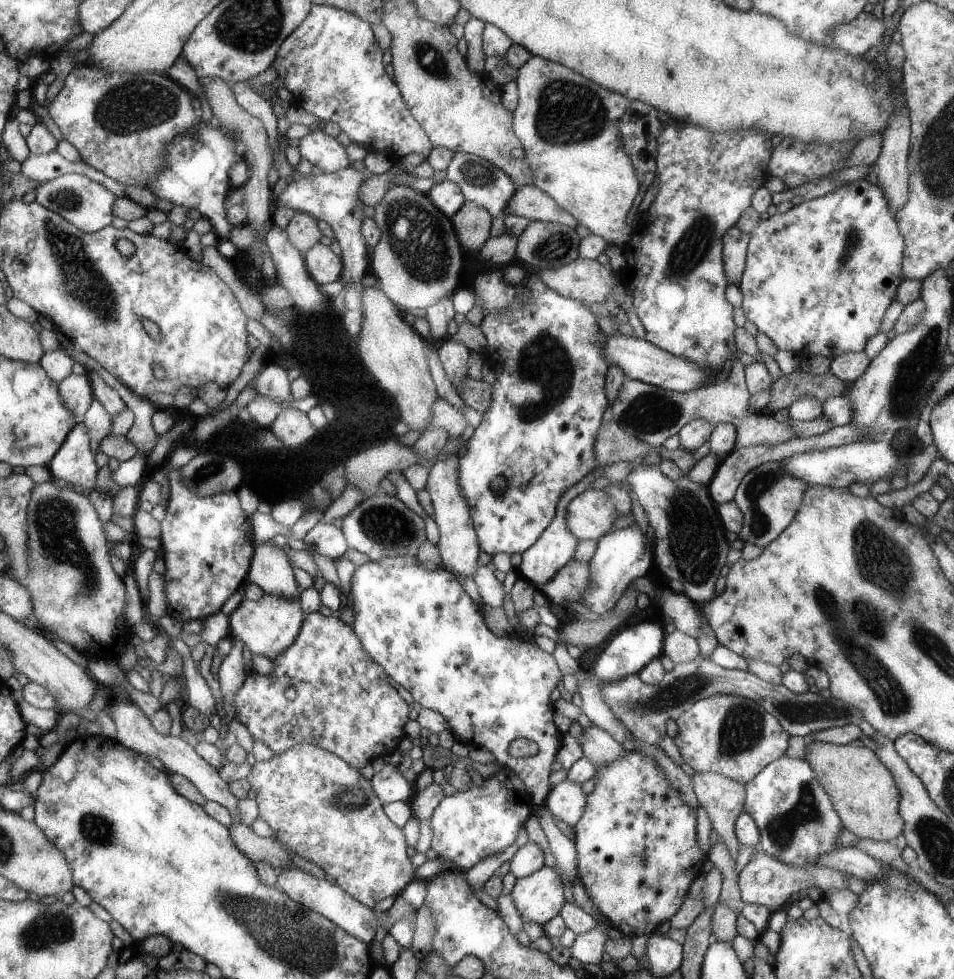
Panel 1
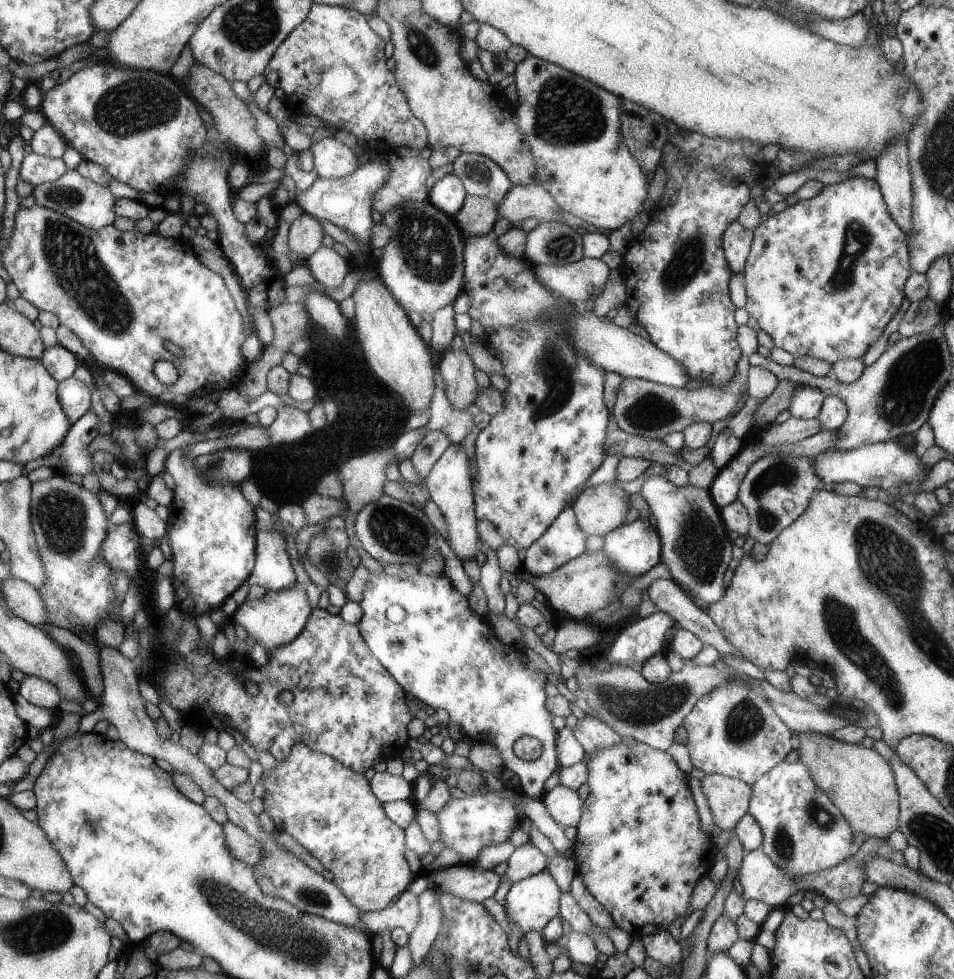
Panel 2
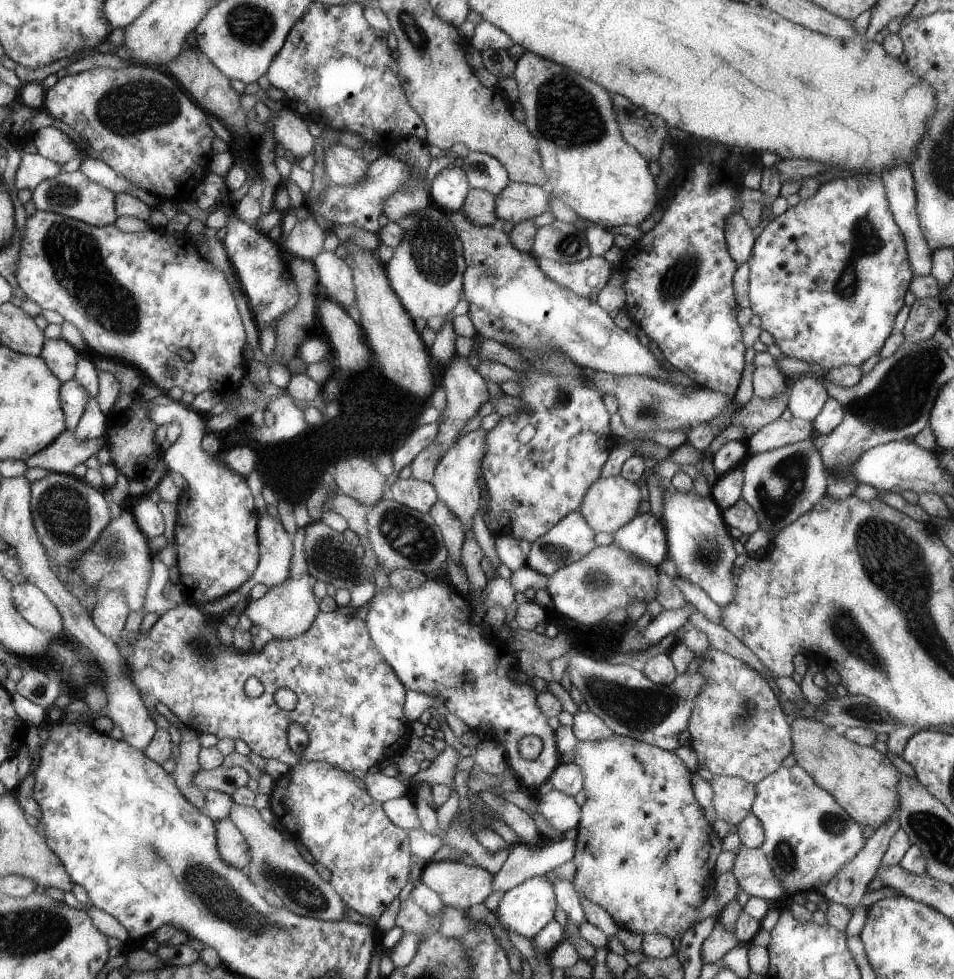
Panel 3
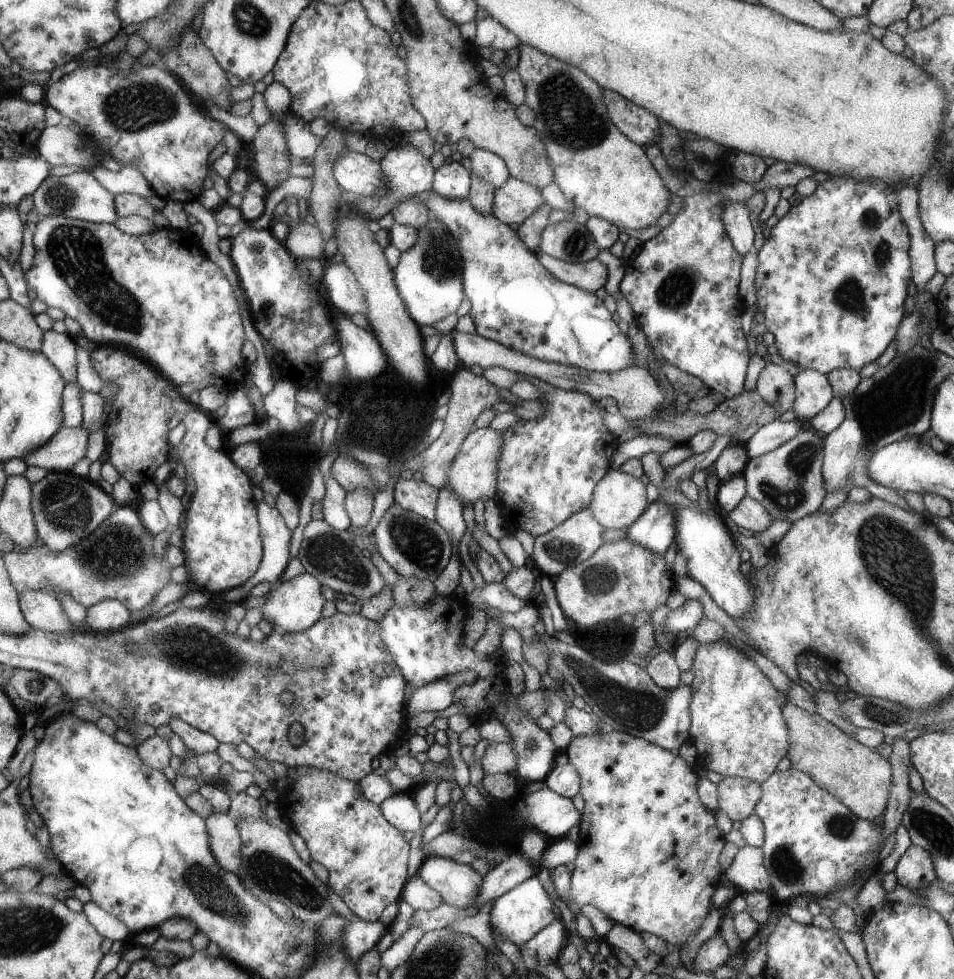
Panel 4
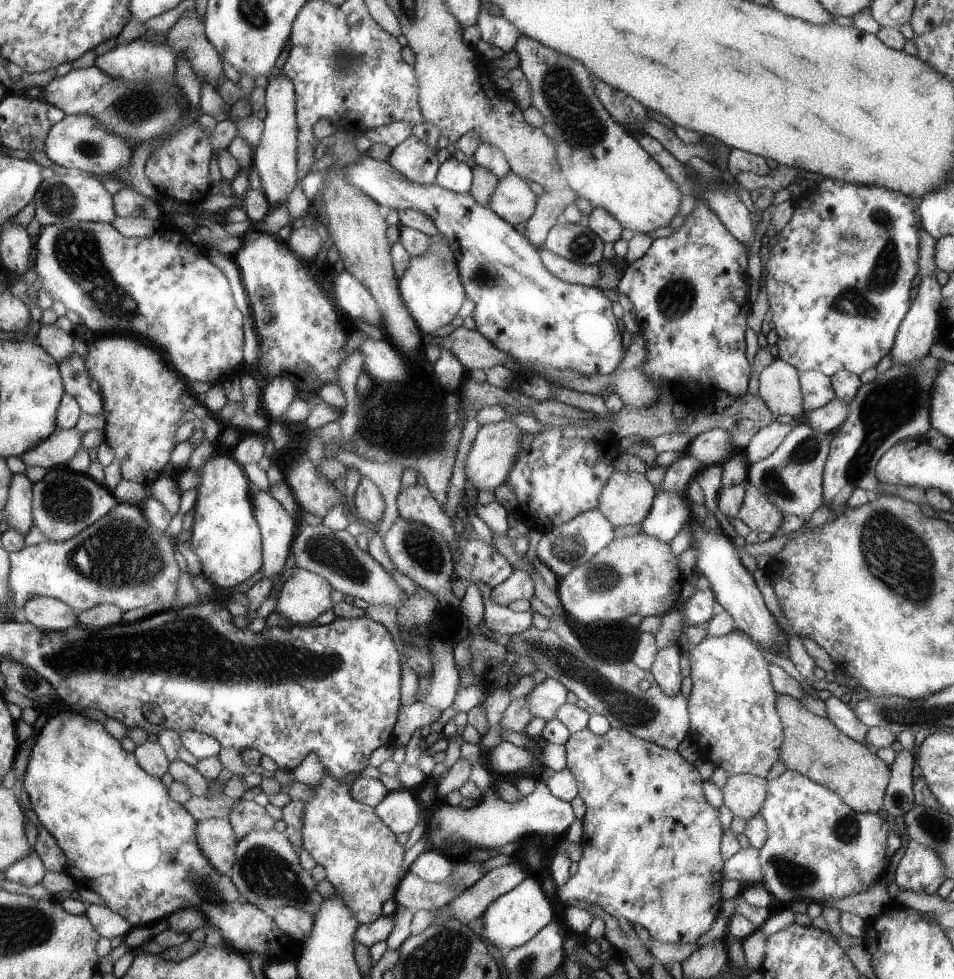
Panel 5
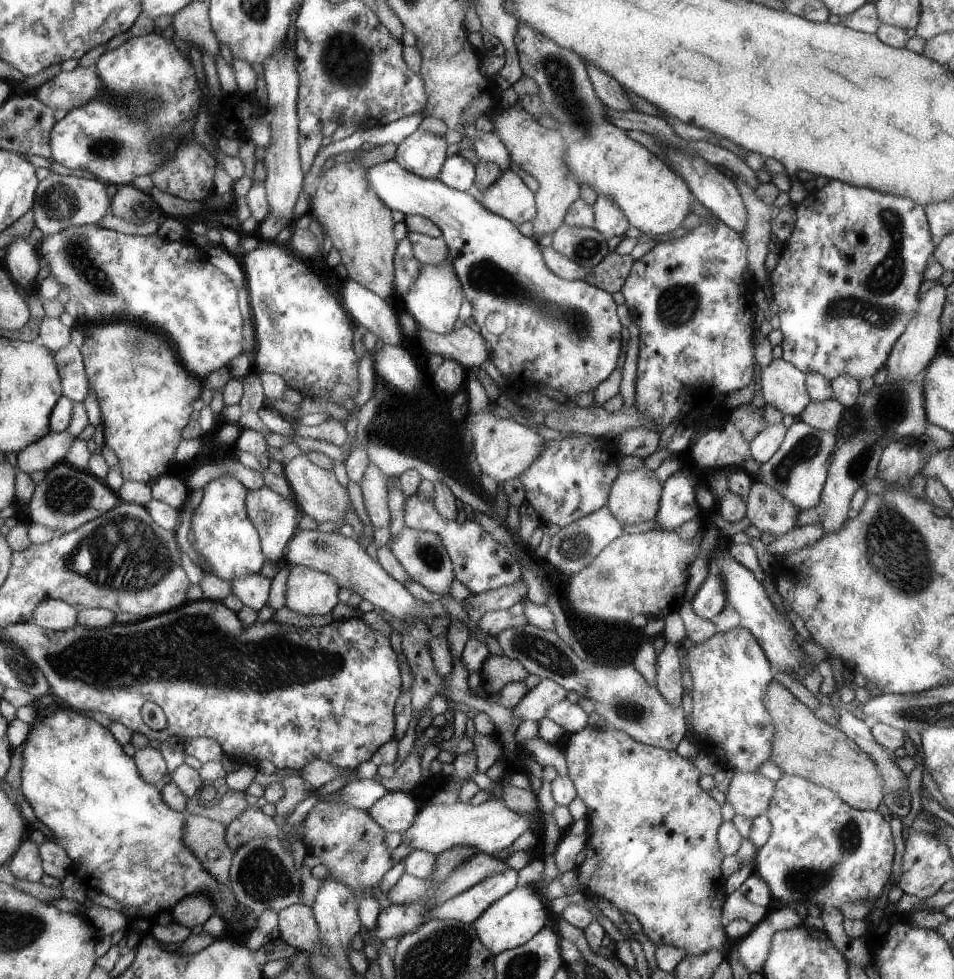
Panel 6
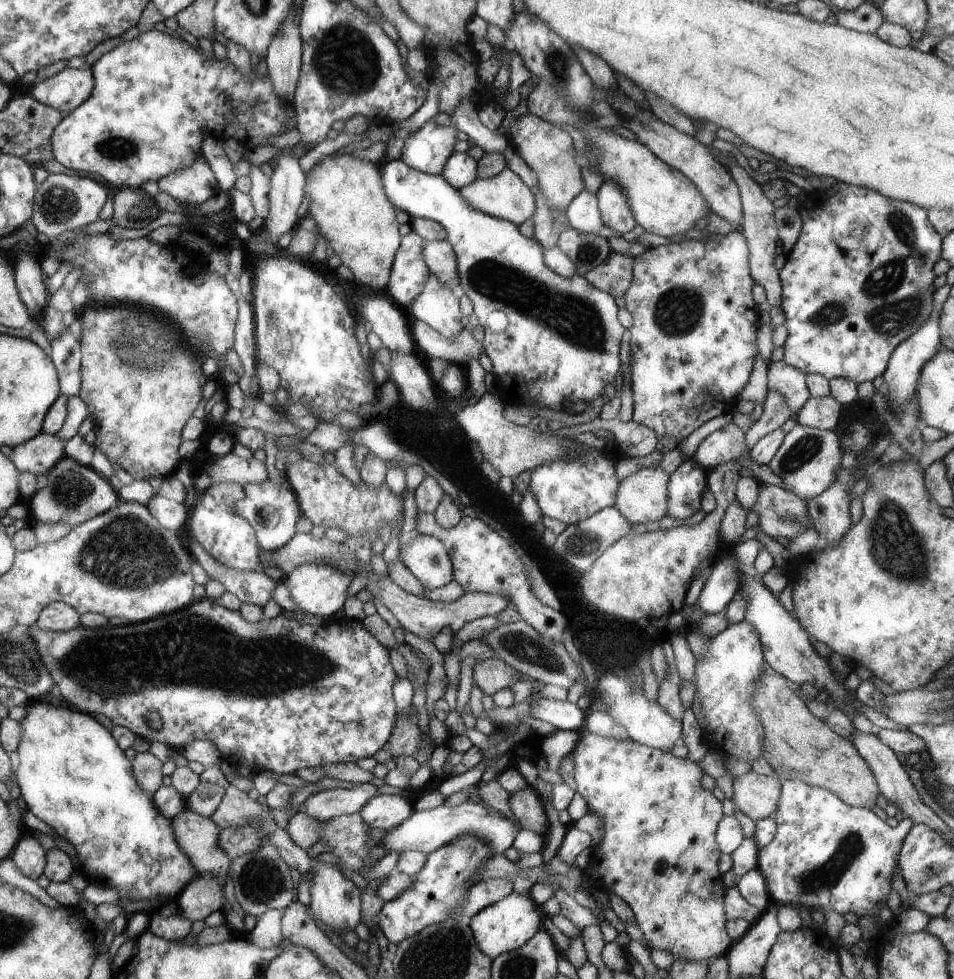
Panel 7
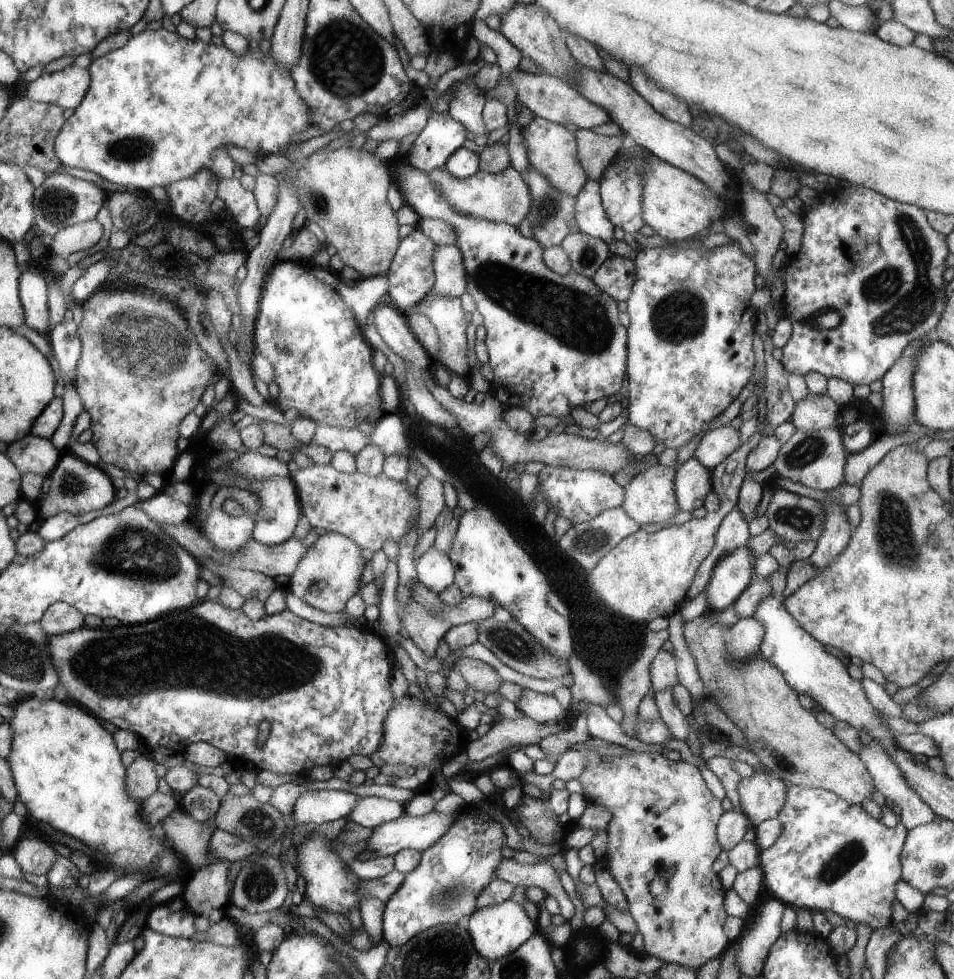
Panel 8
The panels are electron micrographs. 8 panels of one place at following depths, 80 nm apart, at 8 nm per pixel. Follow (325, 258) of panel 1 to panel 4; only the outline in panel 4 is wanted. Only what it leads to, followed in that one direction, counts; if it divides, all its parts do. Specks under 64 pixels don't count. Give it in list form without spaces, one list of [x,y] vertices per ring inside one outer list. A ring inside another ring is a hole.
[[[331,260],[323,273],[321,282],[328,290],[328,298],[338,312],[351,317],[352,314],[367,314],[367,300],[356,274],[346,264]]]

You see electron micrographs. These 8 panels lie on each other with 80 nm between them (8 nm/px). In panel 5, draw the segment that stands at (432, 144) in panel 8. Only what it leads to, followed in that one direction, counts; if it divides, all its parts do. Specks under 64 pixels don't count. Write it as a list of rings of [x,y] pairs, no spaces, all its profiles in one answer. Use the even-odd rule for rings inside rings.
[[[424,120],[413,126],[413,134],[392,149],[388,162],[409,181],[419,185],[435,182],[440,170],[436,144],[441,136],[438,126]]]

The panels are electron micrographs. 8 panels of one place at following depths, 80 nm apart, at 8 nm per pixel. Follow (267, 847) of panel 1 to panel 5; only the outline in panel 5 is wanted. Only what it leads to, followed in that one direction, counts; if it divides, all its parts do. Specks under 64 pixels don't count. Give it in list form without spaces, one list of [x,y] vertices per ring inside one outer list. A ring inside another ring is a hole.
[[[204,819],[196,823],[196,842],[214,870],[229,875],[235,865],[237,840],[229,819]]]

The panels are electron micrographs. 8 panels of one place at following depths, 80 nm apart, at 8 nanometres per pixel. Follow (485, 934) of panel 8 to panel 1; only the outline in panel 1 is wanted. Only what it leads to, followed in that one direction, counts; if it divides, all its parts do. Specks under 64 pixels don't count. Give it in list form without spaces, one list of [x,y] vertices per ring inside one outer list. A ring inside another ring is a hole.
[[[548,866],[536,870],[530,876],[525,878],[518,879],[514,886],[514,890],[510,892],[510,896],[514,899],[514,904],[520,913],[523,921],[526,922],[535,922],[544,926],[544,924],[549,923],[551,919],[554,919],[554,916],[561,912],[564,905],[564,884],[560,882],[560,876],[558,876],[558,871],[552,870]]]

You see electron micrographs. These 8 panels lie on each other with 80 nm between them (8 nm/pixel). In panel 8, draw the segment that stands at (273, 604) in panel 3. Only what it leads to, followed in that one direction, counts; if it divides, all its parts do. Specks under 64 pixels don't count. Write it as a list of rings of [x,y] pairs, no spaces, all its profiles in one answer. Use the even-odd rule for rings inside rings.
[[[338,532],[322,534],[311,546],[313,550],[297,565],[285,588],[312,608],[328,613],[342,612],[346,602],[361,588],[360,579],[364,570],[363,549],[356,545],[354,540]]]

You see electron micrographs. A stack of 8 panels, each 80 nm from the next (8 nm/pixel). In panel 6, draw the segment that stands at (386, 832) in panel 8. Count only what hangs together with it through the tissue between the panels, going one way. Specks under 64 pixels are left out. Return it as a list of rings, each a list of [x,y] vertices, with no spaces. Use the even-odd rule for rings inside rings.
[[[488,800],[481,804],[456,802],[454,804],[439,804],[420,807],[410,828],[402,834],[402,842],[407,842],[413,850],[440,854],[450,847],[468,845],[476,847],[480,852],[496,854],[508,849],[509,846],[525,830],[534,830],[537,822],[543,818],[540,803],[537,804],[537,814],[534,817],[525,817],[510,810],[503,802]]]

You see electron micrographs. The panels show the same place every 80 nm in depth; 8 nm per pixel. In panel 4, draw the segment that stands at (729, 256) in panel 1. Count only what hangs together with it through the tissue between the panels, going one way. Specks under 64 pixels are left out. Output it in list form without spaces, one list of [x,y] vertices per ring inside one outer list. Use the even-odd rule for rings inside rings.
[[[728,201],[722,211],[722,220],[725,220],[725,229],[734,248],[744,258],[754,248],[754,226],[749,208],[743,203]]]

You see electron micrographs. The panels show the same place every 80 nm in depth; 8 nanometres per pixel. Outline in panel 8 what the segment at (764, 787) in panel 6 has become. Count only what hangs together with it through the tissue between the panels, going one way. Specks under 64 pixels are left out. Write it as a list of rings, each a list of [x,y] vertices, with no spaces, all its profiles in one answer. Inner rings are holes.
[[[755,772],[738,784],[740,808],[755,828],[769,819],[777,819],[786,804],[786,784],[773,774]]]

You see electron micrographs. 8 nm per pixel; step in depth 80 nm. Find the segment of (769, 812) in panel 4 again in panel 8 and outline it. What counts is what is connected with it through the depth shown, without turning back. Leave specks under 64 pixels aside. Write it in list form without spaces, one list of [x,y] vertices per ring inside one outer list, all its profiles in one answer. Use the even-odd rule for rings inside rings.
[[[793,785],[786,787],[786,804],[777,819],[782,824],[782,834],[770,848],[759,853],[759,868],[770,897],[790,907],[824,914],[832,912],[855,924],[865,924],[873,931],[893,923],[892,902],[896,884],[901,880],[900,854],[908,835],[902,822],[895,828],[888,828],[864,812],[862,806],[848,804],[832,792]]]

